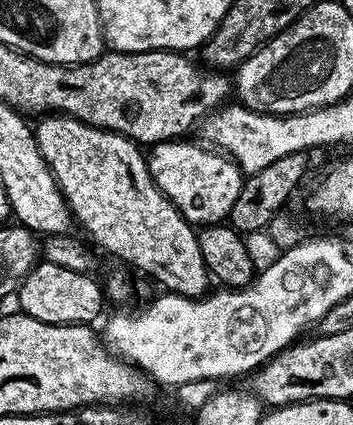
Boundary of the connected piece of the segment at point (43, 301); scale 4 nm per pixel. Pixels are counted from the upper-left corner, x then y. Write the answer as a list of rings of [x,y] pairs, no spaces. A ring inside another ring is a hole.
[[[37,262],[31,273],[20,282],[19,310],[43,323],[87,323],[95,324],[104,311],[106,291],[92,280],[91,274],[74,273],[74,269],[62,269],[62,265]]]

